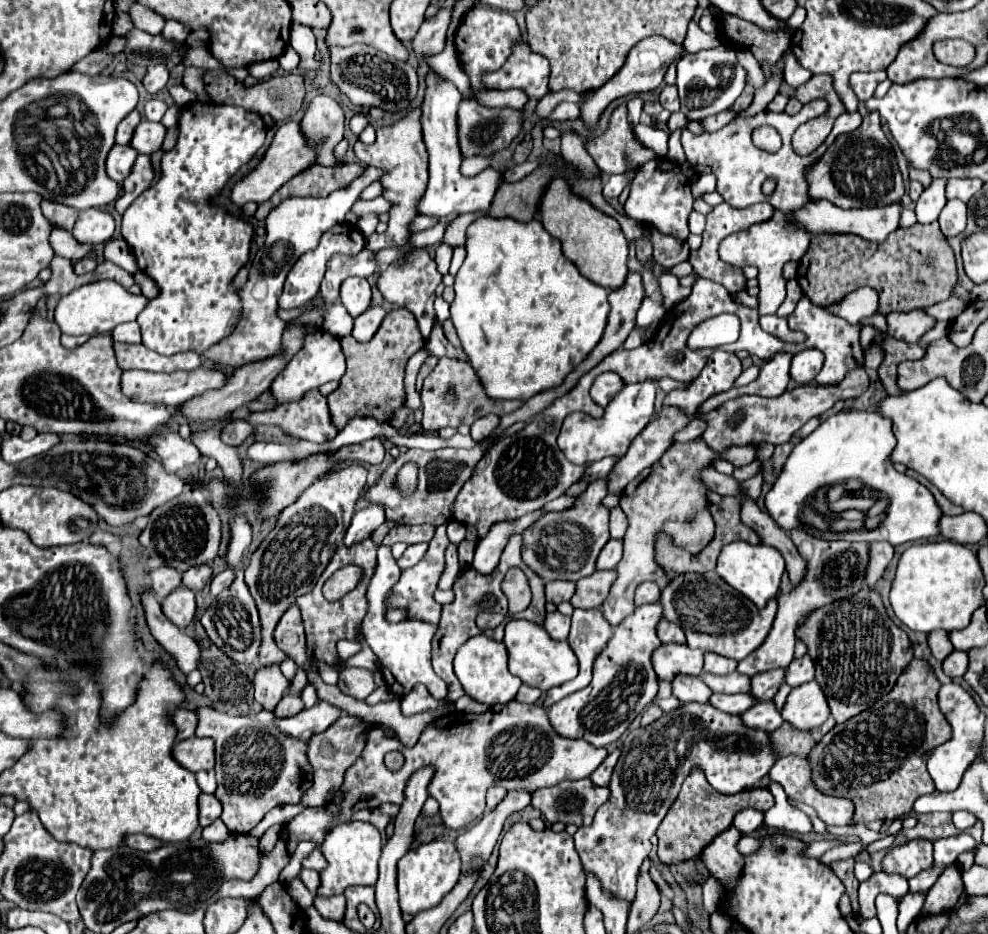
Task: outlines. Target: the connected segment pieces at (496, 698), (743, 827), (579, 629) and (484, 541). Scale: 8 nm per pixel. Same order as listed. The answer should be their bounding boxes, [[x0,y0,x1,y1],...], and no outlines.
[[454,635,542,705],[734,809,764,835],[544,609,614,707],[472,511,544,573]]

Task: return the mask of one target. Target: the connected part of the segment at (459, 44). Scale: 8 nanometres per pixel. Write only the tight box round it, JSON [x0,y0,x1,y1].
[456,5,522,91]

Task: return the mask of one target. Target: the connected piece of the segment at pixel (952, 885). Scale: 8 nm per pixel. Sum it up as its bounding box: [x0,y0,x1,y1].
[921,865,964,915]

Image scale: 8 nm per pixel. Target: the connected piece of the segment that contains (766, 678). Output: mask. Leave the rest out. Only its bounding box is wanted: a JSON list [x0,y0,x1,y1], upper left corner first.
[752,669,786,701]

